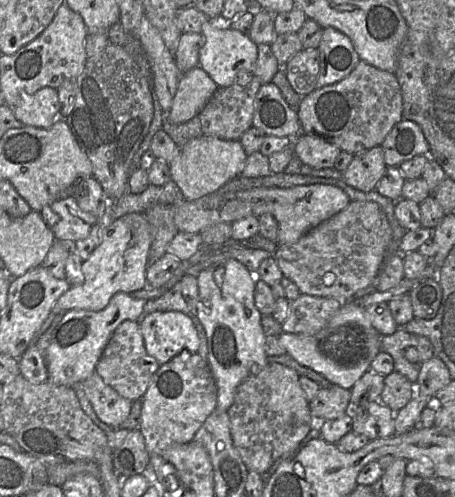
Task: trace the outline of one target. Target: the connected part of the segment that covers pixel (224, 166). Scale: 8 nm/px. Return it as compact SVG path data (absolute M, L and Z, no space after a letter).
M203 134L179 147L178 156L169 163L170 178L180 188L184 200L194 201L219 190L239 176L247 156L238 140L223 140Z

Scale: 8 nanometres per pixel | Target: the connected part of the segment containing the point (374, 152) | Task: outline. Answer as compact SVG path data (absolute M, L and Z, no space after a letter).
M375 146L354 158L342 173L342 180L349 186L363 191L375 190L387 168L381 146Z

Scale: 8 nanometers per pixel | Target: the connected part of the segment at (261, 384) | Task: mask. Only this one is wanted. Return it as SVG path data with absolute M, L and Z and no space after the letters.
M268 363L238 386L227 413L233 444L248 471L263 476L275 460L294 451L312 429L309 402L299 378L287 366Z

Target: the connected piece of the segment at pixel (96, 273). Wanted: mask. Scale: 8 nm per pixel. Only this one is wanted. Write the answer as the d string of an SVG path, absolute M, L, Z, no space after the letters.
M128 213L110 224L101 226L99 245L81 266L84 275L83 284L70 286L67 292L58 299L39 329L38 336L43 335L49 325L53 324L57 313L66 313L70 310L101 311L116 293L132 294L144 289L151 241L151 227L143 213Z

